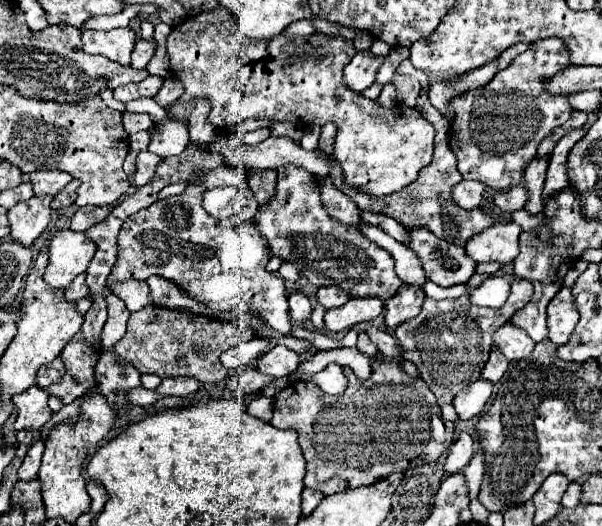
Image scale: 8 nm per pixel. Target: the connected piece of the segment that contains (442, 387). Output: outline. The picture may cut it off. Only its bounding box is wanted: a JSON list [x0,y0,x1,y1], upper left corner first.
[393,274,533,422]

